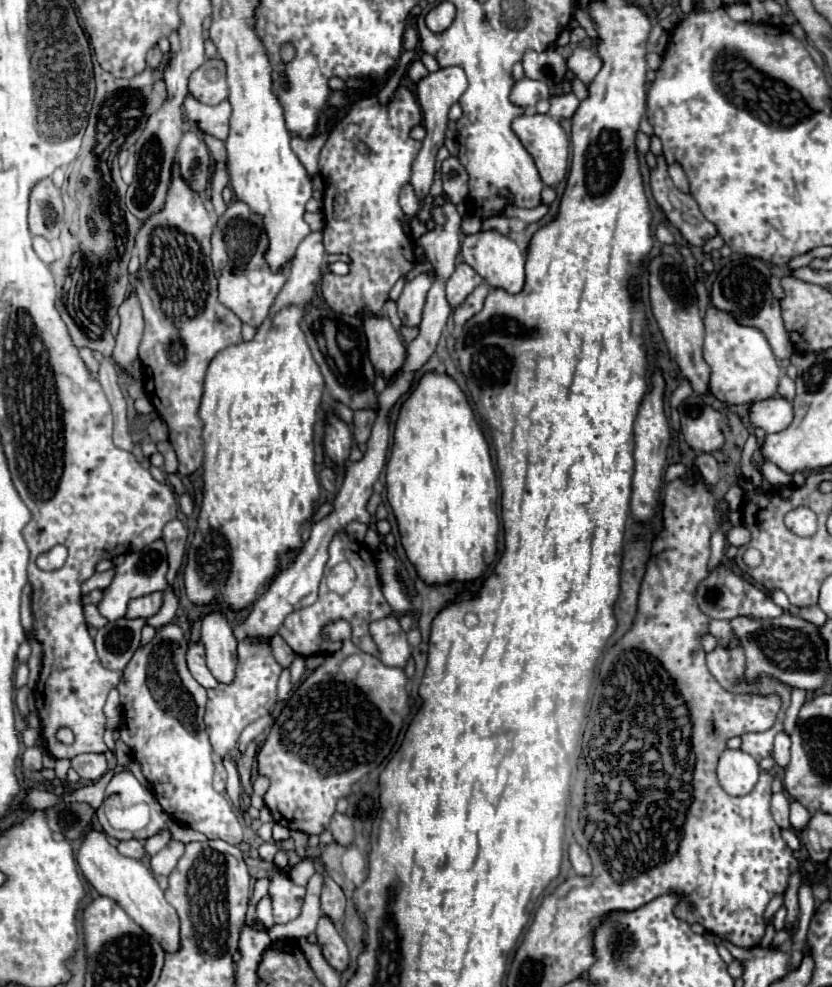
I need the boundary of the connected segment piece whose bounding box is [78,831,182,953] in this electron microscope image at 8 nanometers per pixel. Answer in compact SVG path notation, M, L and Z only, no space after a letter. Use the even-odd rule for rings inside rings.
M92 831L88 837L84 837L84 843L78 851L78 865L90 885L100 895L114 899L132 917L132 921L136 921L150 937L156 937L156 941L160 941L160 947L166 953L180 951L180 917L176 909L172 909L172 905L166 901L154 873L142 861L120 855L116 847L108 843L104 833Z

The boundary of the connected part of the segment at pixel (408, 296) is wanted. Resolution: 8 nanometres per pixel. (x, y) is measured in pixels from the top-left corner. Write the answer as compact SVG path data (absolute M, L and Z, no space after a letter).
M428 271L416 275L410 283L404 285L404 291L402 291L400 299L396 301L402 325L418 327L418 323L422 319L422 307L426 303L426 295L428 295L430 287L432 287L432 275Z

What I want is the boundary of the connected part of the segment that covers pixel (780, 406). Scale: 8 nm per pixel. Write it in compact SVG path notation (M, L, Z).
M770 397L750 407L750 425L762 427L766 433L784 431L794 419L794 407L784 397Z

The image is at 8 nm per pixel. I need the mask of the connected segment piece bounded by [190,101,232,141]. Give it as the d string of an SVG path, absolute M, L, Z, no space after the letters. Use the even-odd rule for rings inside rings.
M222 101L222 103L218 103L218 105L206 105L206 119L194 119L194 117L190 117L192 121L196 121L198 123L198 127L202 129L202 131L206 131L206 133L210 133L210 135L214 135L216 139L220 139L220 141L226 141L226 137L228 137L228 119L230 119L230 103L228 101Z

